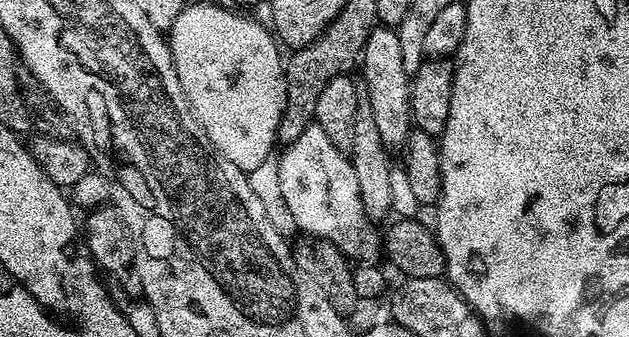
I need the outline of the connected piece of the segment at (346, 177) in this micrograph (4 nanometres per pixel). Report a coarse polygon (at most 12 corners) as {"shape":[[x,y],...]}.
{"shape":[[315,124],[279,155],[305,235],[372,260],[351,157]]}

